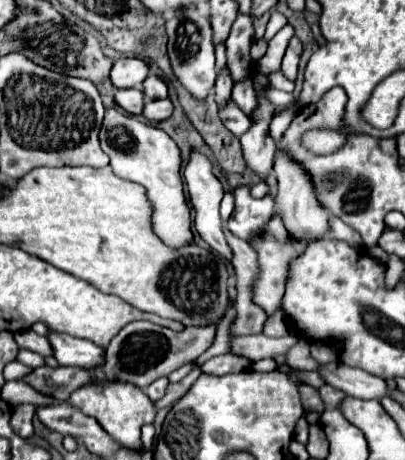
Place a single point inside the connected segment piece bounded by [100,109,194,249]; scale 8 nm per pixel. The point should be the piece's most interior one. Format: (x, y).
(138, 152)

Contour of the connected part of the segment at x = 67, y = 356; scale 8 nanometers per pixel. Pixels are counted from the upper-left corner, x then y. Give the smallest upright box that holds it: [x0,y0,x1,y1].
[48,333,106,369]

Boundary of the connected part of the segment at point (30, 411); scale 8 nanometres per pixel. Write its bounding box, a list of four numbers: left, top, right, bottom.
[10,403,36,437]

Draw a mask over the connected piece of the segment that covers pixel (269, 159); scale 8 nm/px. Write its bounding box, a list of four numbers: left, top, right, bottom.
[240,95,276,181]

